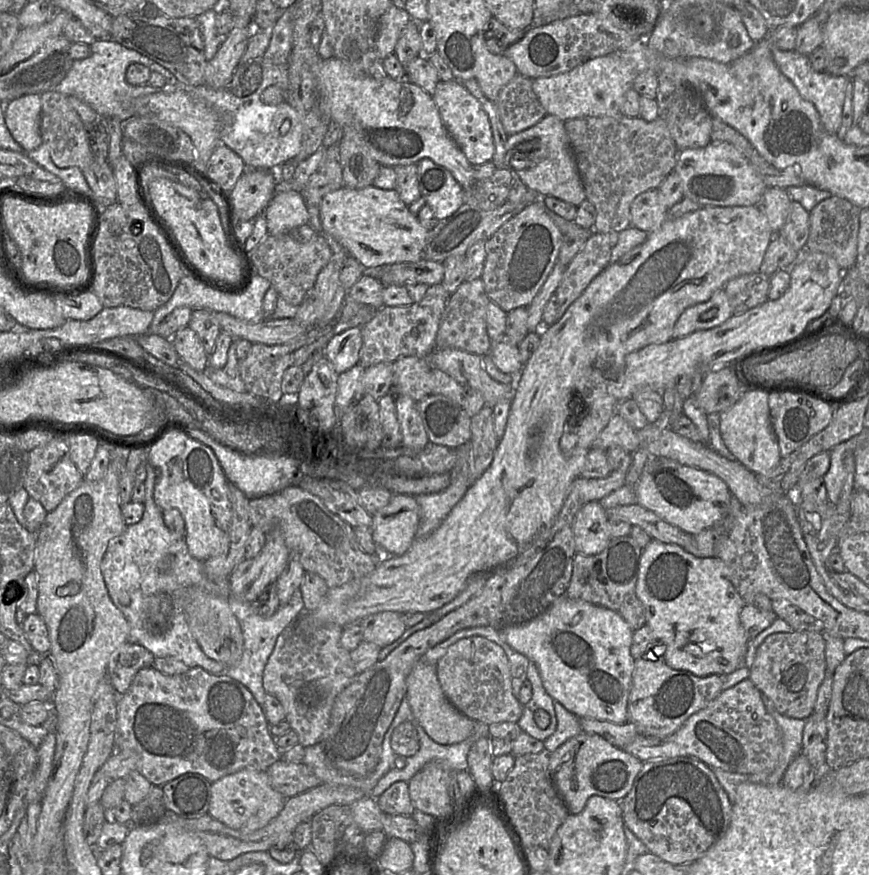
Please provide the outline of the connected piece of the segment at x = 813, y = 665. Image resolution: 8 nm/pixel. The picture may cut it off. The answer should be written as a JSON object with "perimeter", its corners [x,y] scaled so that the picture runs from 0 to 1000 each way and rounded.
{"perimeter":[[[916,721],[884,727],[872,739],[862,777],[898,816],[929,822],[936,814],[941,786],[951,767],[949,727],[945,722]]]}

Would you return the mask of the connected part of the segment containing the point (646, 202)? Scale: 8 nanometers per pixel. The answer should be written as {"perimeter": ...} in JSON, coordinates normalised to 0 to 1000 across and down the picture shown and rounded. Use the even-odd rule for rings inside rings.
{"perimeter":[[[749,216],[732,224],[725,235],[726,258],[749,265],[769,249],[770,240],[759,231],[757,216]]]}

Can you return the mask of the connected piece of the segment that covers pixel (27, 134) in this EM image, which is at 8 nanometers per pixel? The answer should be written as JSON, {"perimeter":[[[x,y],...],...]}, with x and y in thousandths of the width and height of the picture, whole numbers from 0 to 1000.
{"perimeter":[[[29,109],[5,119],[5,136],[16,160],[37,173],[48,165],[46,109]]]}

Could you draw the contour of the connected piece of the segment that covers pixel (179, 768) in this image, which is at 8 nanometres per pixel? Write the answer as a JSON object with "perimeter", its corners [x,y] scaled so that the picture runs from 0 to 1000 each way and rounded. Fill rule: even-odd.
{"perimeter":[[[170,762],[159,767],[146,791],[136,797],[132,853],[139,857],[152,857],[159,863],[159,882],[176,898],[184,899],[197,891],[217,883],[231,886],[243,895],[246,895],[258,887],[269,885],[282,878],[305,882],[323,866],[323,858],[316,850],[318,843],[312,840],[310,831],[311,827],[305,821],[301,807],[293,800],[289,791],[281,783],[264,773],[243,770],[231,762],[221,762],[211,770],[194,773],[175,762]]]}

